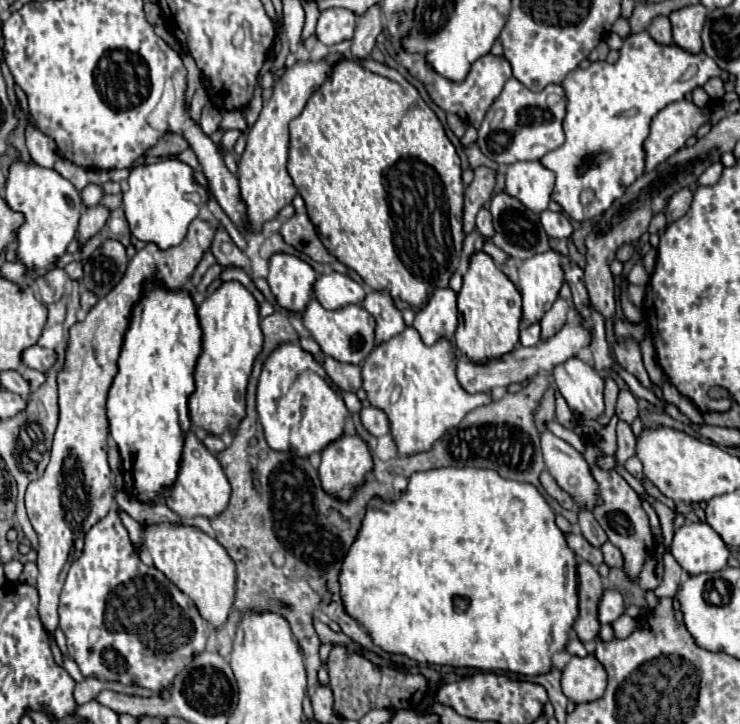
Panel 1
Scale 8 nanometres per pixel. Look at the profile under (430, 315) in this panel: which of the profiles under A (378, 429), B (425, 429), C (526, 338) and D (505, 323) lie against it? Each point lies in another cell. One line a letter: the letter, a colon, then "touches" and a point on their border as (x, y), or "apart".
A: apart
B: touches (432, 344)
C: apart
D: touches (457, 319)

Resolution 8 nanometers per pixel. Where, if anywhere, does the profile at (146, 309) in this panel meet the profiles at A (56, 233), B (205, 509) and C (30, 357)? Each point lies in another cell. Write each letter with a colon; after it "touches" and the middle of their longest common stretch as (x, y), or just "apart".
A: apart
B: touches (179, 465)
C: apart

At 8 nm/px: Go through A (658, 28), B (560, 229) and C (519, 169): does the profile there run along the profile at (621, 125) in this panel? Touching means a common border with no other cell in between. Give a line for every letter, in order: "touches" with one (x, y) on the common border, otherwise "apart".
A: touches (656, 40)
B: touches (566, 215)
C: touches (553, 174)

